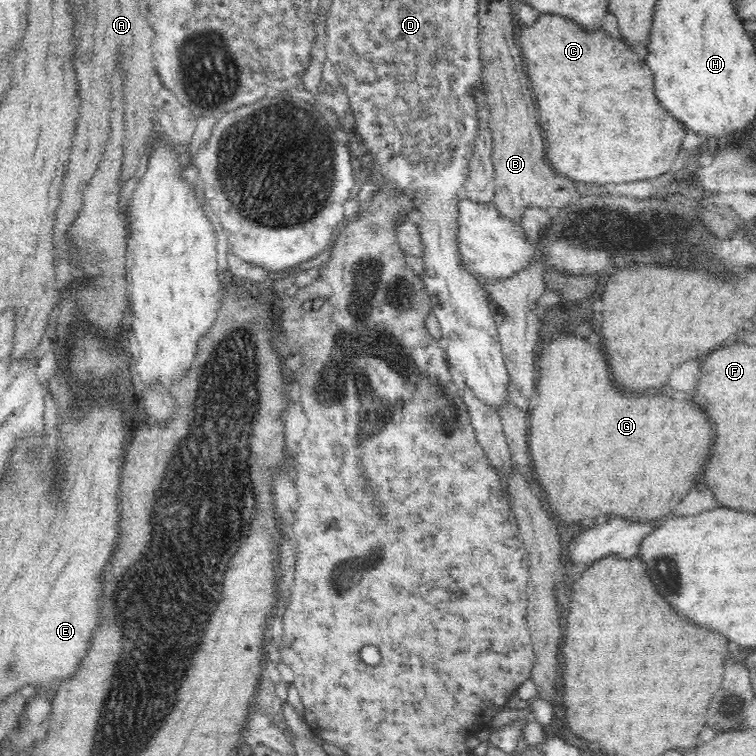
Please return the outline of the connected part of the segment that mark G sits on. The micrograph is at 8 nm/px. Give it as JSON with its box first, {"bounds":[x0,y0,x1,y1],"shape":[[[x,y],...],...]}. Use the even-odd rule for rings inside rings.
{"bounds":[527,332,714,529],"shape":[[[564,332],[556,340],[552,340],[544,346],[542,353],[539,354],[540,360],[537,362],[537,368],[540,368],[540,370],[536,372],[536,395],[539,401],[529,411],[527,443],[539,491],[543,493],[543,496],[549,502],[549,509],[553,512],[551,516],[560,525],[561,529],[564,529],[568,524],[576,523],[576,514],[580,514],[578,521],[589,524],[596,516],[606,516],[606,514],[620,516],[628,522],[659,521],[669,518],[676,510],[676,506],[678,506],[678,502],[682,500],[682,497],[688,494],[689,489],[695,487],[696,482],[694,480],[702,472],[704,460],[710,454],[708,444],[714,442],[710,422],[708,422],[706,414],[696,404],[692,404],[688,400],[672,400],[668,396],[624,396],[610,380],[611,374],[608,372],[608,364],[606,364],[607,356],[604,356],[604,354],[606,353],[601,343],[591,344],[587,338],[576,336],[572,332],[570,334]]]}

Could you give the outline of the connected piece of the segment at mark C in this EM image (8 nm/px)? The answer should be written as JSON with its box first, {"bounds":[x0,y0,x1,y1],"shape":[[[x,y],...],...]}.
{"bounds":[520,14,688,184],"shape":[[[541,14],[536,19],[536,22],[529,27],[523,27],[520,36],[521,42],[521,55],[524,59],[525,71],[528,72],[528,78],[530,78],[530,86],[532,86],[532,92],[536,96],[536,102],[538,102],[538,108],[540,108],[540,122],[539,126],[542,126],[541,132],[545,138],[545,158],[551,165],[554,171],[557,171],[560,175],[566,178],[572,178],[572,180],[580,180],[580,182],[596,182],[596,184],[622,184],[622,182],[634,182],[634,180],[648,180],[648,178],[656,178],[664,172],[668,172],[674,164],[674,160],[678,158],[678,152],[680,152],[680,144],[686,136],[688,129],[684,126],[680,126],[680,121],[676,122],[676,118],[672,118],[658,102],[656,102],[656,96],[654,96],[654,86],[652,86],[652,72],[648,70],[648,65],[642,59],[636,56],[634,50],[630,50],[632,46],[629,46],[623,38],[614,38],[612,36],[606,36],[603,30],[596,30],[592,32],[584,32],[580,30],[578,25],[569,18],[563,16],[556,16],[555,14]]]}

